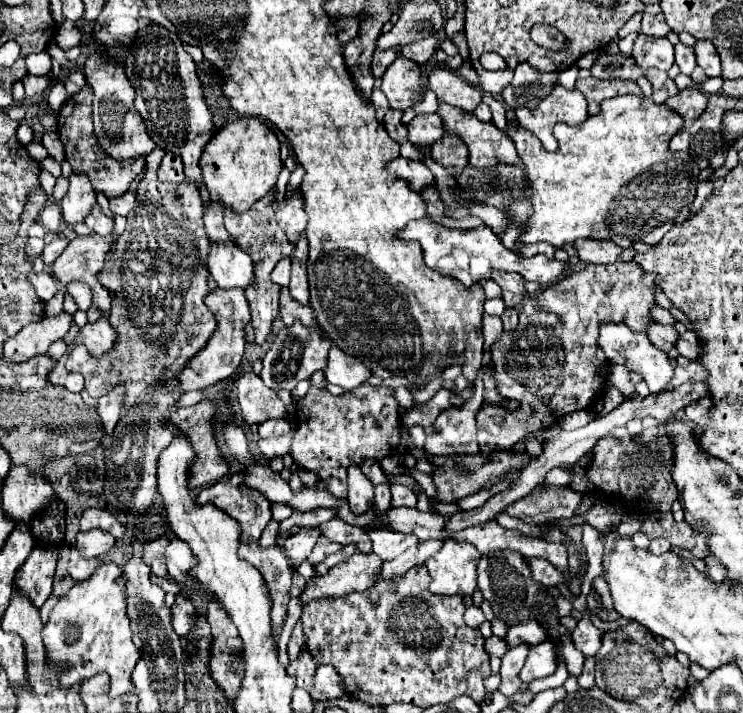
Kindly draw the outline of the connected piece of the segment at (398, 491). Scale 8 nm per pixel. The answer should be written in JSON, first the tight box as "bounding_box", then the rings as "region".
{"bounding_box":[392,484,416,506],"region":[[[392,484],[392,506],[416,506],[414,490],[402,484]]]}

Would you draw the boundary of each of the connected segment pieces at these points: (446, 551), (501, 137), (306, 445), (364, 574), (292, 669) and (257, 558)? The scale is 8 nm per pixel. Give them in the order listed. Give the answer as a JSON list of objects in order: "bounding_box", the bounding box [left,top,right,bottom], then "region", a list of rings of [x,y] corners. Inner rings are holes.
[{"bounding_box":[426,540,480,594],"region":[[[448,540],[440,552],[426,560],[432,594],[472,594],[480,552],[468,542]]]},{"bounding_box":[438,104,524,170],"region":[[[440,104],[438,114],[444,120],[446,132],[458,134],[458,136],[464,138],[464,142],[466,142],[466,146],[470,150],[470,166],[472,168],[484,170],[484,168],[494,168],[498,164],[510,164],[510,166],[520,166],[520,168],[524,166],[522,160],[516,154],[516,148],[514,148],[512,138],[506,132],[498,130],[492,122],[480,122],[474,114],[464,114],[456,106],[448,106],[448,104]]]},{"bounding_box":[292,384,400,498],"region":[[[362,384],[356,390],[342,392],[340,396],[330,394],[326,388],[310,388],[304,398],[298,400],[296,408],[298,430],[292,440],[292,458],[302,464],[306,470],[314,470],[328,484],[328,490],[336,498],[347,497],[347,468],[348,464],[362,464],[364,460],[382,460],[392,454],[400,442],[400,416],[398,402],[394,398],[394,390],[386,386],[370,386]]]},{"bounding_box":[302,552,382,600],"region":[[[356,552],[350,560],[340,562],[328,574],[312,578],[302,594],[302,600],[342,596],[342,592],[364,592],[376,582],[376,570],[382,566],[380,556]]]},{"bounding_box":[288,652,316,690],"region":[[[302,652],[300,660],[288,664],[288,672],[296,678],[296,684],[298,684],[300,688],[306,688],[306,690],[312,688],[314,670],[316,670],[316,662],[308,656],[308,652]]]},{"bounding_box":[238,542,292,628],"region":[[[258,542],[240,544],[238,556],[250,562],[260,574],[272,596],[272,624],[274,628],[284,622],[286,606],[290,600],[290,586],[292,586],[292,568],[288,558],[284,556],[280,546],[266,546],[262,548]]]}]

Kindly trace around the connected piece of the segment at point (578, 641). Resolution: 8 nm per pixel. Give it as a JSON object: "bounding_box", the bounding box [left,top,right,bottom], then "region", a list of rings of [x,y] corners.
{"bounding_box":[572,614,602,658],"region":[[[584,614],[582,616],[582,620],[578,622],[578,626],[576,626],[576,632],[572,632],[572,644],[586,656],[586,658],[592,658],[592,656],[596,656],[596,652],[600,650],[600,646],[602,646],[602,630],[598,630],[592,622],[590,622],[590,618],[588,618],[588,614]]]}

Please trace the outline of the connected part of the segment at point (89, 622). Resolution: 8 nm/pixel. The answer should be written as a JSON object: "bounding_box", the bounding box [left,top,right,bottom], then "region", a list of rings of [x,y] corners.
{"bounding_box":[42,564,140,696],"region":[[[100,564],[96,568],[96,572],[82,580],[76,582],[72,586],[72,590],[58,600],[58,604],[52,608],[50,618],[46,622],[46,626],[42,628],[42,636],[44,636],[44,644],[50,656],[50,662],[54,666],[68,666],[68,672],[60,678],[60,684],[64,688],[74,686],[90,676],[94,676],[96,672],[108,672],[110,674],[110,696],[120,696],[120,694],[128,694],[134,692],[134,684],[130,680],[130,674],[140,658],[140,648],[134,646],[132,642],[132,628],[130,628],[130,618],[126,614],[126,592],[124,592],[124,578],[122,578],[122,570],[116,564]]]}

